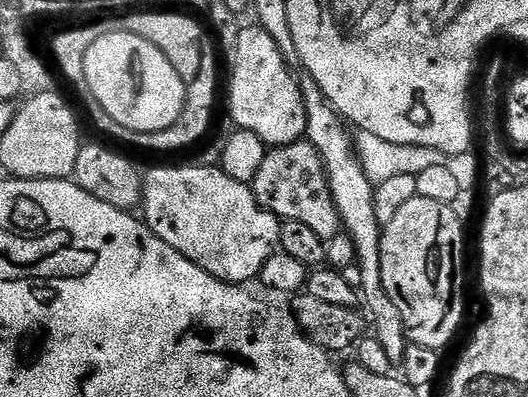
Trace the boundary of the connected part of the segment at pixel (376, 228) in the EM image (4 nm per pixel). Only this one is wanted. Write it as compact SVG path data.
M300 74L298 80L303 94L303 104L307 110L305 139L306 142L313 144L321 157L323 167L327 171L329 189L333 193L333 201L337 205L337 213L343 222L343 231L355 246L355 262L361 269L361 285L357 290L365 307L367 303L366 310L373 322L373 337L381 341L392 365L402 364L409 340L405 321L401 321L401 312L398 311L397 305L393 305L393 300L385 289L385 280L381 277L381 237L384 227L377 221L375 187L361 165L359 154L355 151L355 135L352 128L324 97L317 81L313 81L311 75Z

